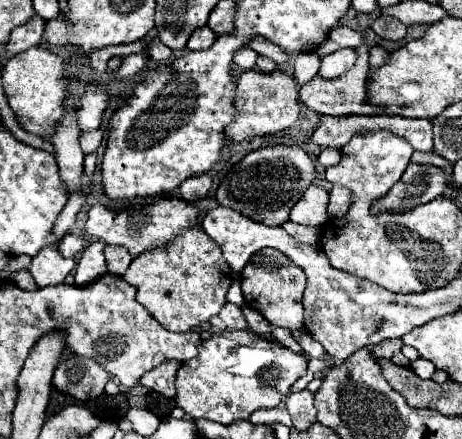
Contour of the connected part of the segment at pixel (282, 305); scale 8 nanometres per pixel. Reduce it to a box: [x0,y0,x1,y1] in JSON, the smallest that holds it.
[240,248,306,330]

